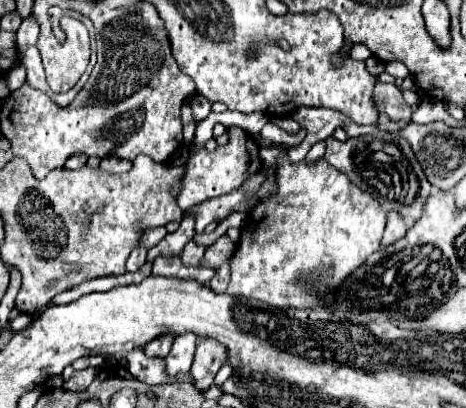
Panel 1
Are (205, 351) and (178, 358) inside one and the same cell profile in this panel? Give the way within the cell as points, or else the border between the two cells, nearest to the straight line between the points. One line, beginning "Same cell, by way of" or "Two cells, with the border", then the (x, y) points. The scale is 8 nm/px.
Two cells, with the border (189, 373), (195, 356), (198, 338)

